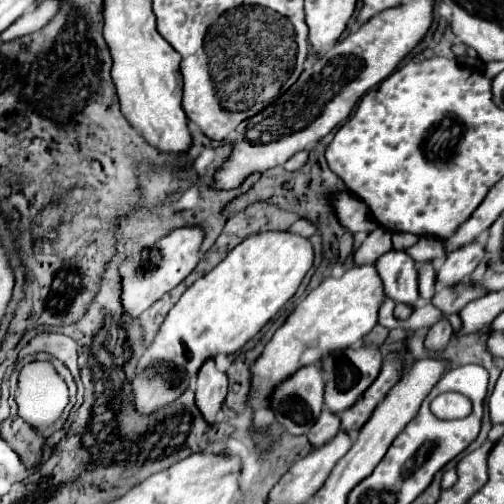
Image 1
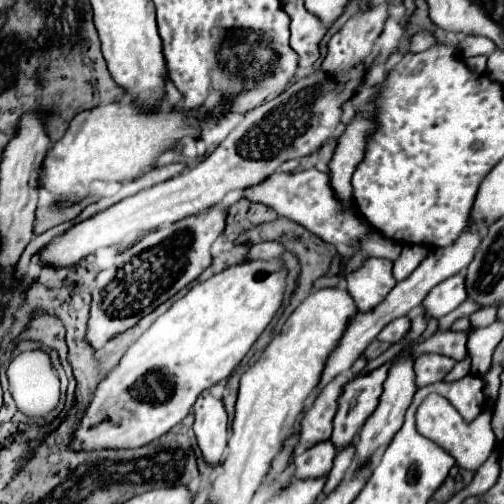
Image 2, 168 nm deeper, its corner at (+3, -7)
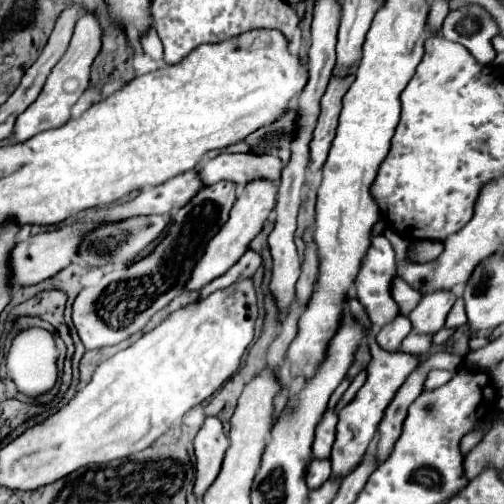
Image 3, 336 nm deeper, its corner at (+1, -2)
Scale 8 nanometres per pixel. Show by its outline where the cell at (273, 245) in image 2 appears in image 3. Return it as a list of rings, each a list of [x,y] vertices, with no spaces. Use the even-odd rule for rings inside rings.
[[[248,249],[234,267],[230,267],[222,277],[218,277],[218,279],[214,279],[212,283],[208,283],[208,285],[200,291],[198,299],[204,299],[204,297],[208,297],[210,293],[214,293],[214,291],[218,291],[218,289],[226,289],[226,287],[230,287],[230,285],[234,285],[234,283],[238,283],[238,281],[242,281],[242,279],[252,277],[252,275],[256,273],[256,269],[260,267],[260,263],[262,263],[260,255],[258,255],[256,251],[250,251],[250,249]]]

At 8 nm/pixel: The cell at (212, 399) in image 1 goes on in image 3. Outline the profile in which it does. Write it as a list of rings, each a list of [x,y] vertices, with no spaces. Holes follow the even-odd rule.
[[[208,417],[194,439],[194,451],[196,451],[194,495],[198,501],[204,497],[208,487],[218,477],[228,445],[230,443],[222,431],[222,423],[216,417]]]

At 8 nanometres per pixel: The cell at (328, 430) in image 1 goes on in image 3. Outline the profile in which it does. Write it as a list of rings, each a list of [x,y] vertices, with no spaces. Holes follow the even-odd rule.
[[[314,459],[308,467],[308,475],[306,475],[306,483],[310,489],[318,489],[328,477],[330,477],[332,469],[330,469],[330,461],[322,463],[320,459]]]

